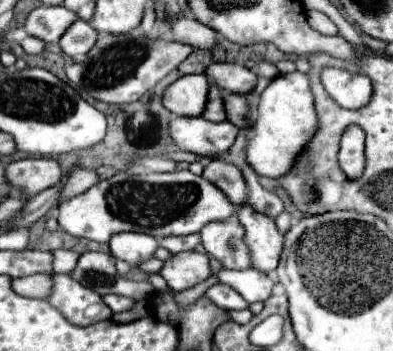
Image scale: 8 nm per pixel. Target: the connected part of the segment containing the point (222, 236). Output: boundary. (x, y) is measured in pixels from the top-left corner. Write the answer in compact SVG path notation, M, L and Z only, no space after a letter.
M237 215L225 221L213 221L201 229L201 243L225 269L251 267L249 251L243 243L243 229Z

